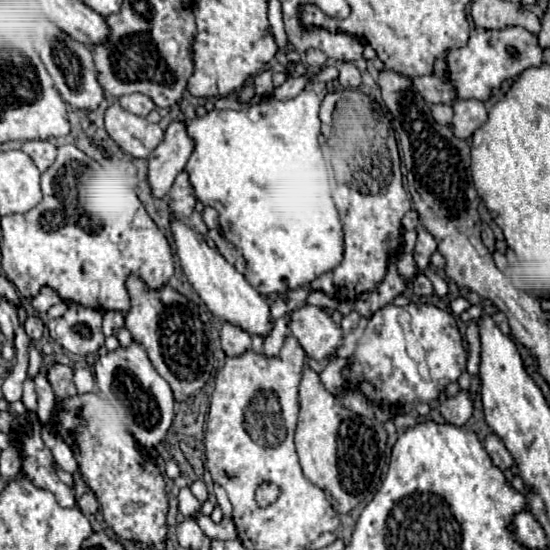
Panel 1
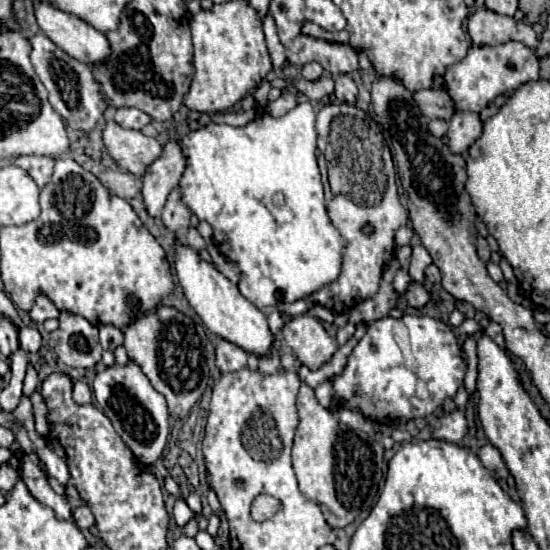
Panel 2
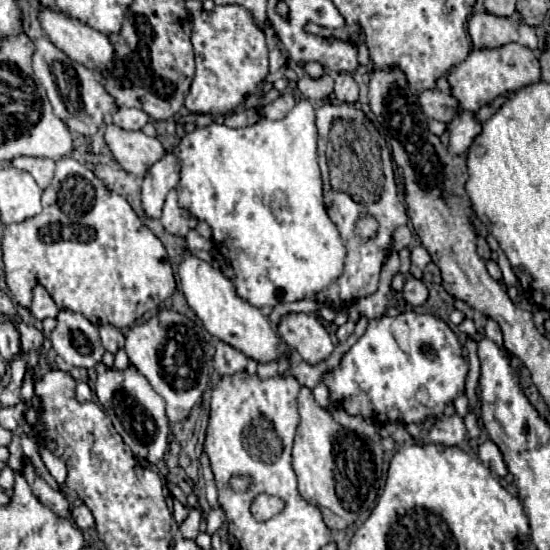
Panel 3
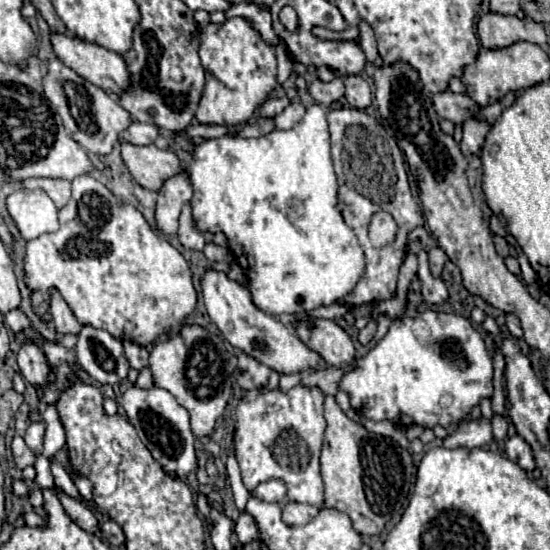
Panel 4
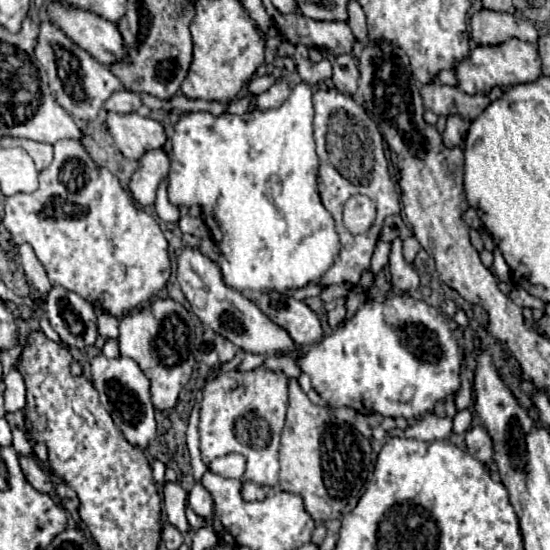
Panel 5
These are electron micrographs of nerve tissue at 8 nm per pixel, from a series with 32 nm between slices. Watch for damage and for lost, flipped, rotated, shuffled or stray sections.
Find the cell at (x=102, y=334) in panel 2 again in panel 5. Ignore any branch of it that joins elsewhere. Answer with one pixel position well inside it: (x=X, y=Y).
(x=108, y=325)

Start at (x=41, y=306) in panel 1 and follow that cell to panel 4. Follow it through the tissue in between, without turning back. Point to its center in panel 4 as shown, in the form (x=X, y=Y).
(x=65, y=322)

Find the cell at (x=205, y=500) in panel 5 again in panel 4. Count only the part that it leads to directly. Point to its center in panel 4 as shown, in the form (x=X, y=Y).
(x=246, y=529)

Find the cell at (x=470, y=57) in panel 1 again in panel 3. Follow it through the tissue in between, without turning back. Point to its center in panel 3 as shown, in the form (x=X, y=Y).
(x=487, y=73)

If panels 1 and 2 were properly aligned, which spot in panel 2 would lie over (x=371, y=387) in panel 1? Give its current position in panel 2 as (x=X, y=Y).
(x=367, y=401)

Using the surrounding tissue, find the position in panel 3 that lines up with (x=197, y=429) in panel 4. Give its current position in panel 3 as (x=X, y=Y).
(x=171, y=417)

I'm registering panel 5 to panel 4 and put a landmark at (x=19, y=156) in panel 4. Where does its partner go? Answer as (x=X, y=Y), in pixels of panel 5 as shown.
(x=2, y=114)

